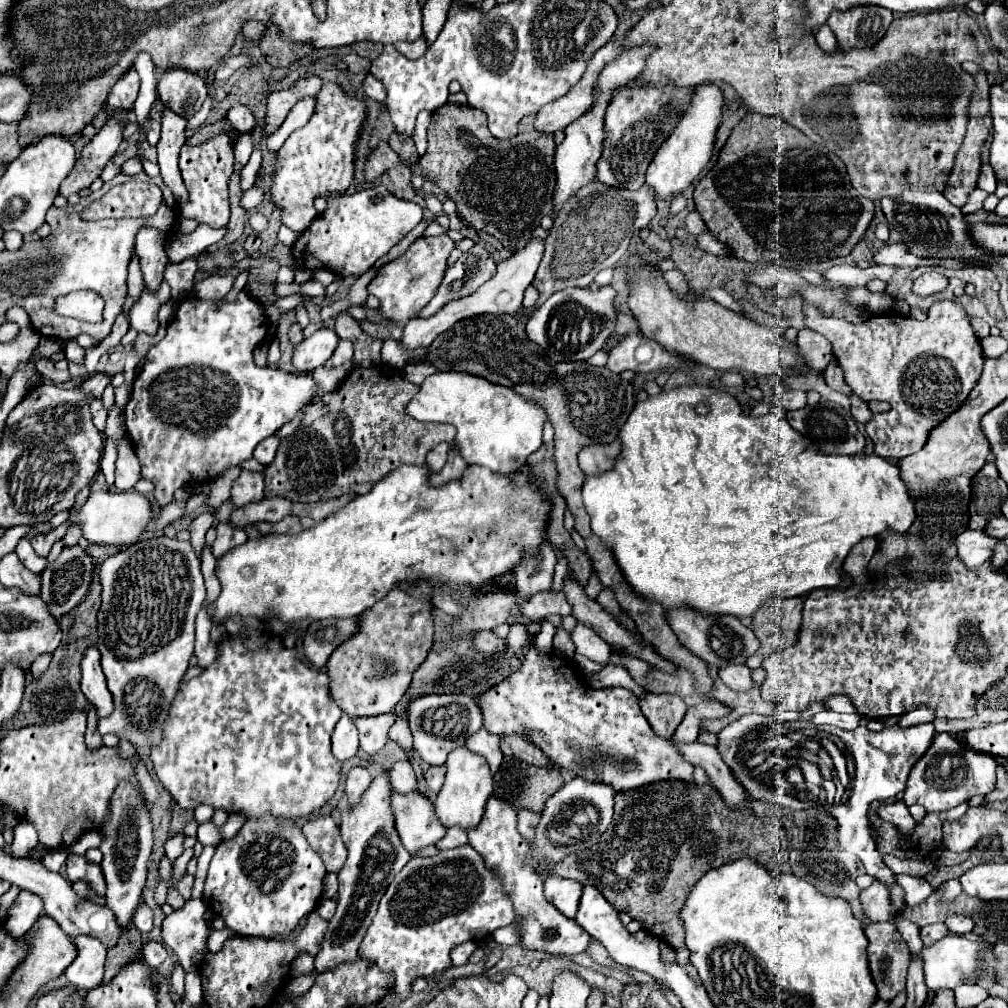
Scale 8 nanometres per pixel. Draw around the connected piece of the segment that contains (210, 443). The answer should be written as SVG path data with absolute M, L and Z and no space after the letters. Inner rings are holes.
M241 290L233 302L229 302L225 298L221 298L221 300L201 300L197 296L187 296L179 302L179 306L173 314L173 320L167 328L165 338L147 352L147 360L135 376L133 390L131 390L131 400L125 406L125 426L127 426L127 436L131 436L131 442L135 444L135 454L141 462L141 478L153 482L153 486L155 486L153 496L161 506L165 506L173 500L173 490L183 488L189 482L209 482L209 480L217 478L225 468L239 466L241 462L249 460L253 456L255 446L263 438L275 434L283 424L287 424L307 404L307 400L313 396L315 382L313 382L311 376L297 376L297 374L289 374L281 368L259 368L259 366L253 364L253 350L265 338L267 330L269 330L269 318L265 314L265 308L259 306L245 290Z

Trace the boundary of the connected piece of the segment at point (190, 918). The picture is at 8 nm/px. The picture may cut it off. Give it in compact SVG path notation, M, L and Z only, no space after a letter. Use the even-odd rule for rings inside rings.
M187 900L183 908L173 910L165 918L167 926L161 926L163 944L179 956L179 962L187 972L197 970L197 964L205 952L207 936L211 932L203 920L205 908L207 906L203 900Z

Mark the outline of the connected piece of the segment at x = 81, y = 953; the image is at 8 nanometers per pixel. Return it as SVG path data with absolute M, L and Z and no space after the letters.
M75 936L77 958L67 968L67 980L83 990L97 988L103 978L103 962L107 948L91 936Z

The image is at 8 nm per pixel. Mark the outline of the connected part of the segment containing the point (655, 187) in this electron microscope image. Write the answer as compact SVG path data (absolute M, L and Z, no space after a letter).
M701 86L695 88L691 108L681 116L677 122L675 130L663 142L663 146L657 150L655 158L651 160L647 174L645 174L645 186L651 188L655 200L665 200L665 198L675 198L681 194L705 168L705 164L711 158L713 142L715 142L715 130L721 122L721 108L723 108L723 94L717 90L717 86Z

